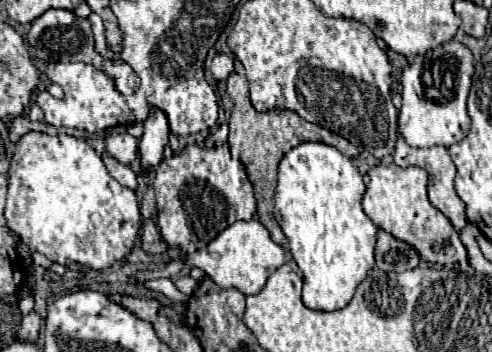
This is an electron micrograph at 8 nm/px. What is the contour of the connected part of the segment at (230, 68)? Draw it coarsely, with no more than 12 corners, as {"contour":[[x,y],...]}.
{"contour":[[226,54],[212,60],[212,76],[226,80],[234,72],[234,60]]}

